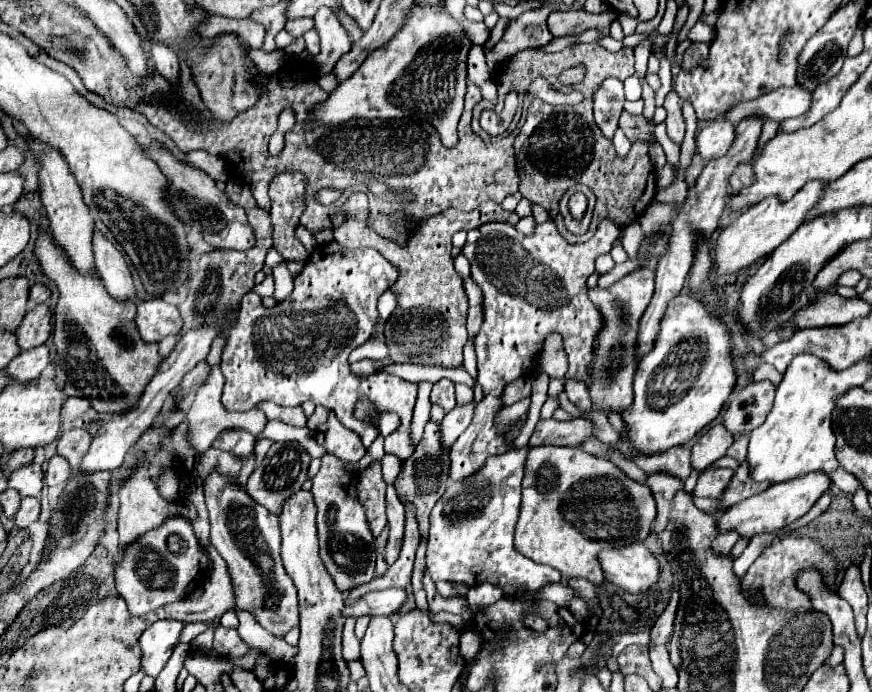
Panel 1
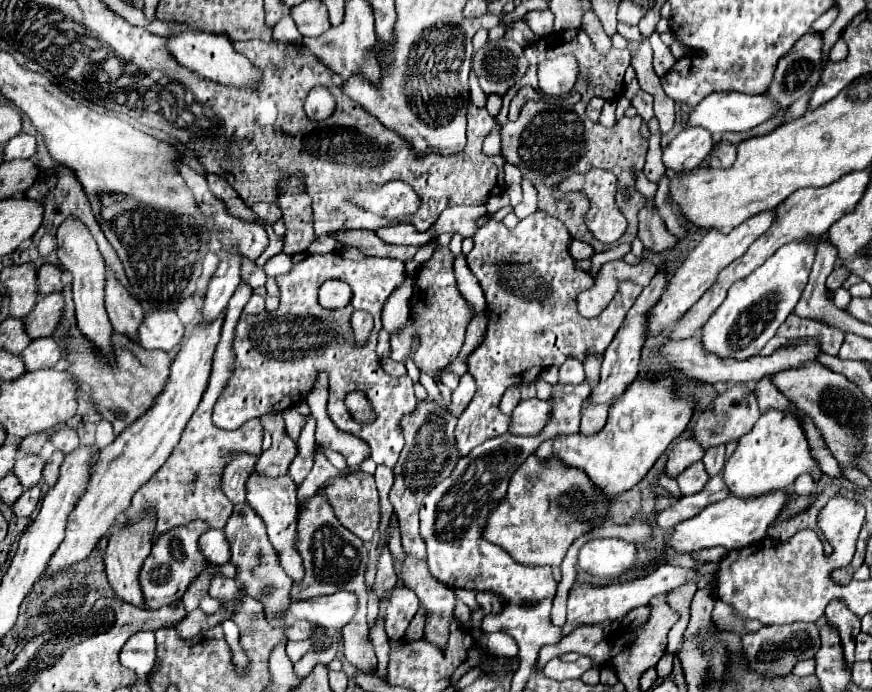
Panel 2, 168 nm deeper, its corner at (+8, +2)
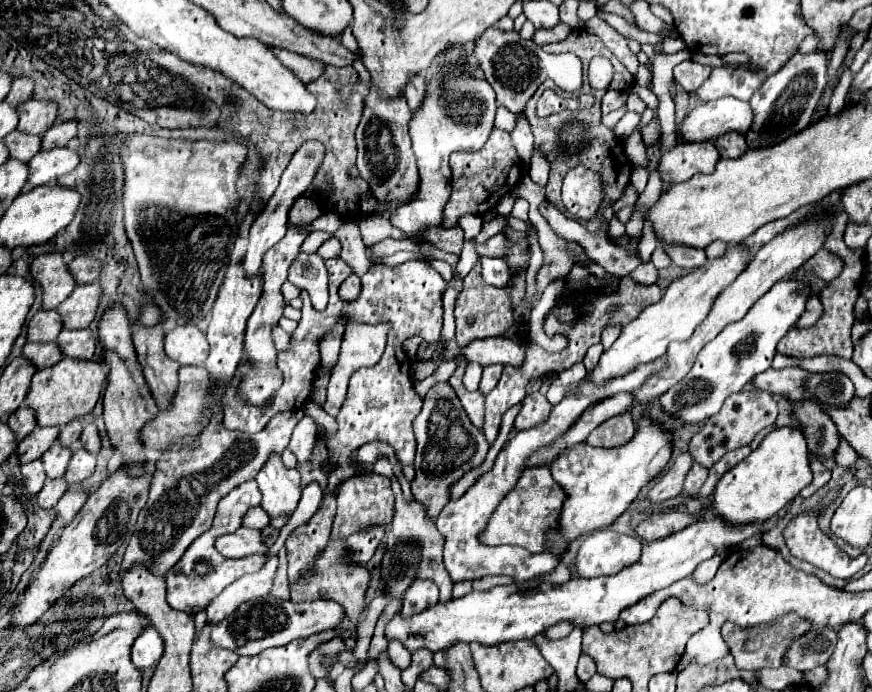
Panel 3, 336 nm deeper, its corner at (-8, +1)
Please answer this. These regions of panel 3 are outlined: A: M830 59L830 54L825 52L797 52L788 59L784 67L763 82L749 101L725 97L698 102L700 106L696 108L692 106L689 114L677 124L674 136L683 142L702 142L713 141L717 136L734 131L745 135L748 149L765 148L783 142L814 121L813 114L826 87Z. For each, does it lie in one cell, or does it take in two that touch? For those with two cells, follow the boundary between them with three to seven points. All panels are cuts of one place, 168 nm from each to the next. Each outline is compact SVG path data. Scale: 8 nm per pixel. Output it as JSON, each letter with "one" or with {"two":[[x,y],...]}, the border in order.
{"A":{"two":[[749,101],[748,104],[751,109],[752,118],[745,134]]}}

